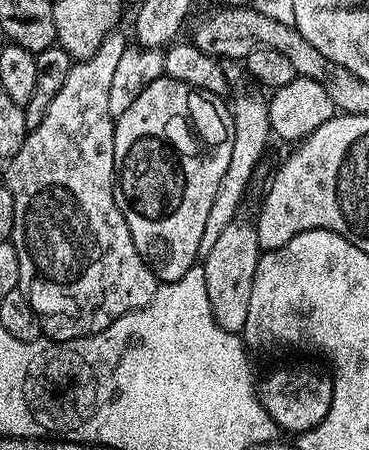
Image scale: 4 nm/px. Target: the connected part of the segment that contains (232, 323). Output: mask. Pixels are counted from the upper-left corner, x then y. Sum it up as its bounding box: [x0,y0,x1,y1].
[202,221,262,334]

